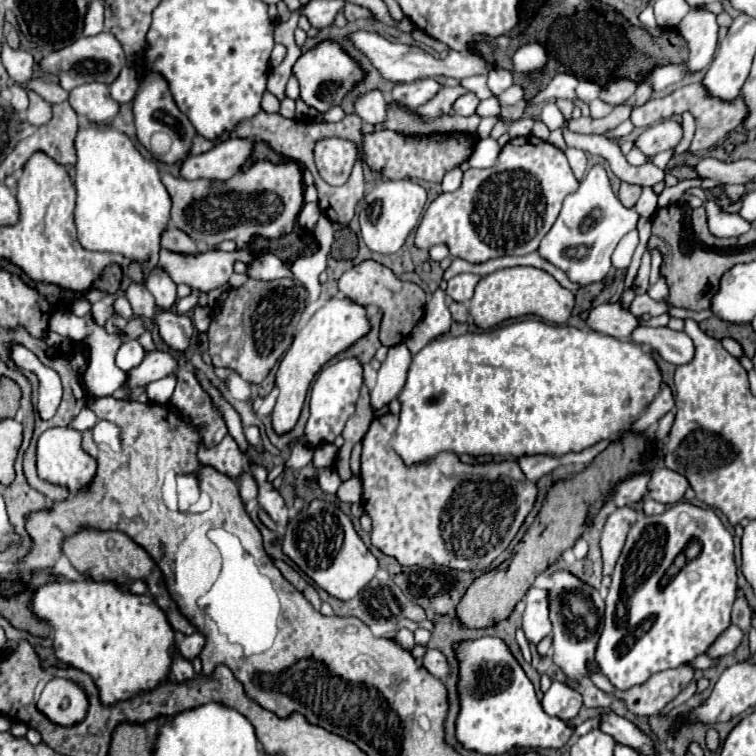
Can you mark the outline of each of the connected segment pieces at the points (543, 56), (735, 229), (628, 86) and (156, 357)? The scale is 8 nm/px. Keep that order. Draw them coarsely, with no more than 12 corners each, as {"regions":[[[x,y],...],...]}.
{"regions":[[[529,43],[513,55],[521,73],[543,69],[547,53]],[[711,193],[705,209],[709,231],[739,237],[751,229],[741,215],[723,213]],[[617,79],[601,91],[605,103],[617,105],[633,97],[637,85]],[[167,351],[127,371],[123,389],[145,387],[177,371]]]}

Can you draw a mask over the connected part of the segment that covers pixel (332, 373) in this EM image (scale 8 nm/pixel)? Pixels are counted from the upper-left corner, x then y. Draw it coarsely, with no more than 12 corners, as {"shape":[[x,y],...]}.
{"shape":[[347,357],[321,369],[305,439],[333,443],[355,411],[363,365]]}

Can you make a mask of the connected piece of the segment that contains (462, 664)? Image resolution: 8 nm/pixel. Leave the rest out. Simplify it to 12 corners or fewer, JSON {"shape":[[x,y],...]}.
{"shape":[[501,639],[455,645],[457,739],[503,755],[559,749],[575,727],[543,711]]}

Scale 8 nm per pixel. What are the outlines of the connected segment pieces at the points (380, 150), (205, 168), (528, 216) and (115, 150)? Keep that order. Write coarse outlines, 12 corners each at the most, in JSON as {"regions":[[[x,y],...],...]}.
{"regions":[[[467,133],[363,135],[361,153],[387,179],[443,175],[473,153]],[[227,139],[181,163],[183,179],[231,179],[253,153]],[[515,137],[431,201],[415,245],[469,263],[533,253],[579,181]],[[81,125],[75,225],[155,265],[171,199],[113,125]]]}

